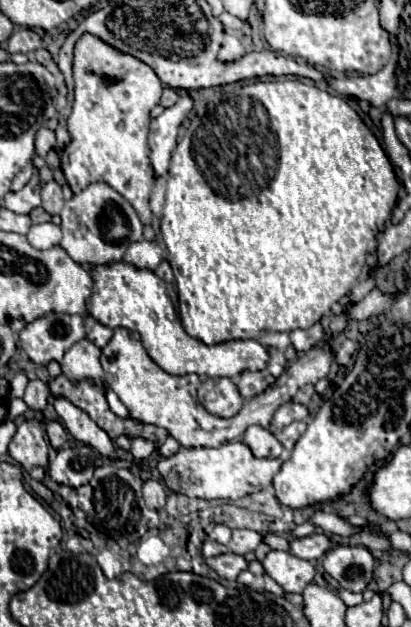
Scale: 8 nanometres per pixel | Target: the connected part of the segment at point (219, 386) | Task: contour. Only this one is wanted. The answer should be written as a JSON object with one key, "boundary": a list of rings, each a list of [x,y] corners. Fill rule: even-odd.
{"boundary":[[[230,379],[204,381],[198,389],[197,397],[208,413],[224,419],[234,417],[244,405],[244,399],[238,387]]]}

